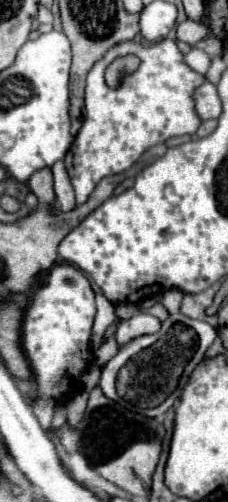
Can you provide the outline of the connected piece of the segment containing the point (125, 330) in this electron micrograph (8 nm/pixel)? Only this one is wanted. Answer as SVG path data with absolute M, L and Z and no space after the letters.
M138 312L132 318L120 322L118 332L116 332L118 346L124 346L132 338L138 338L138 336L144 336L144 334L154 334L154 332L160 330L160 326L162 326L162 322L156 316L146 314L146 312Z

